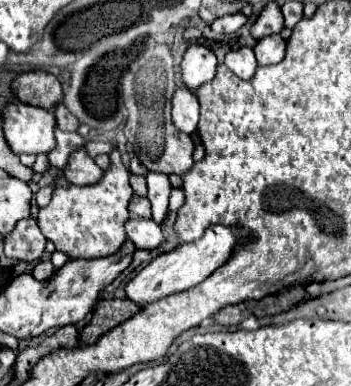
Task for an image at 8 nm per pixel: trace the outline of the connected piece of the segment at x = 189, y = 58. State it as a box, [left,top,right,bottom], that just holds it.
[180,44,216,92]

